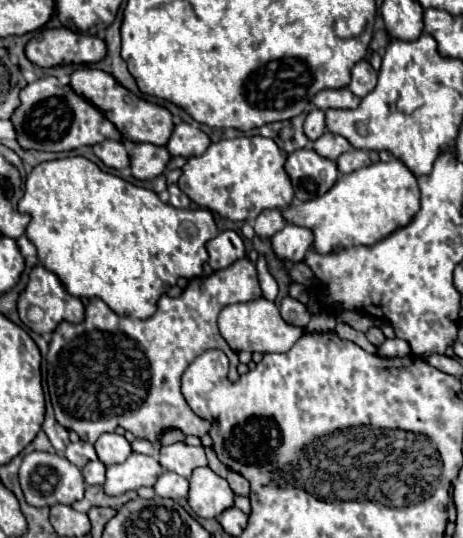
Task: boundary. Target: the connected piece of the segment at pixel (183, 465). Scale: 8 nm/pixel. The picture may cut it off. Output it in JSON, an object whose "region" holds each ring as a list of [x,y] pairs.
{"region":[[[174,442],[174,444],[168,444],[168,446],[160,446],[158,462],[162,464],[162,468],[166,468],[170,472],[176,472],[184,478],[188,478],[194,468],[208,464],[202,446],[196,448],[196,446],[184,444],[184,442]]]}

